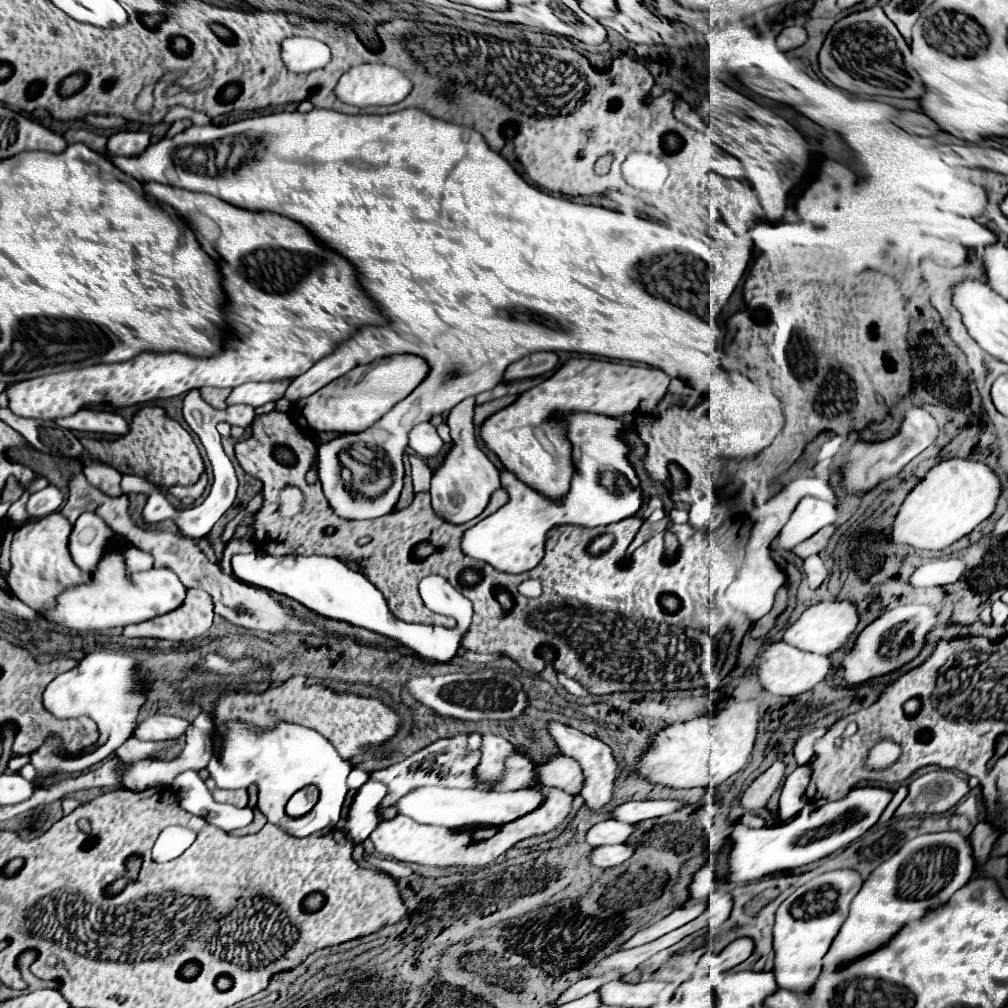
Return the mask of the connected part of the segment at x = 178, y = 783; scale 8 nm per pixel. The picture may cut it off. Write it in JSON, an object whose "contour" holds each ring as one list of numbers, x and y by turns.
{"contour":[[196,771,180,773,172,781,170,791,182,809,226,832,247,826,254,817,249,807,239,809,230,804,216,803,210,789]]}

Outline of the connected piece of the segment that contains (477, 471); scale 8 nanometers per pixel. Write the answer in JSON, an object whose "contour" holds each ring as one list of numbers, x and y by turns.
{"contour":[[468,397,460,401,448,415,448,427,452,435,452,449,446,453,444,461,432,475,432,507,434,511,450,521,450,523,466,523,480,515,484,507,488,505,488,499,494,489,500,487,500,475,498,469,490,463,490,459,480,451,474,435,474,408,476,397]]}

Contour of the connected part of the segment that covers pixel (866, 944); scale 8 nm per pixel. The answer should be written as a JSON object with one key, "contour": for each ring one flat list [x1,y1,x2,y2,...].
{"contour":[[960,831,926,833,910,839,886,863,880,863,864,881,858,895,852,899,850,913,834,937,824,967,834,969,846,961,862,957,882,947,902,925,920,919,930,909,944,905,960,887,964,887,974,873,972,839]]}

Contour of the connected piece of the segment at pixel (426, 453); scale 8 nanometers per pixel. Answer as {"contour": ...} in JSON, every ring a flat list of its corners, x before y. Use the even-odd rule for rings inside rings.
{"contour":[[420,423,410,431,410,447,420,457,434,457,442,449,442,439,438,437,432,423]]}

